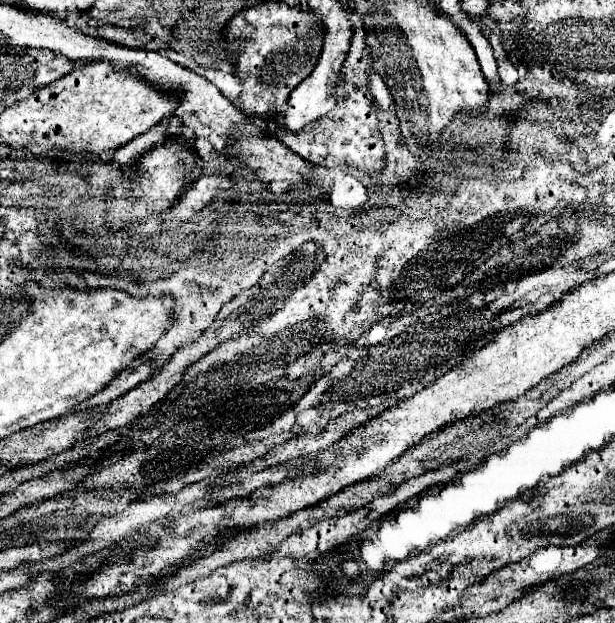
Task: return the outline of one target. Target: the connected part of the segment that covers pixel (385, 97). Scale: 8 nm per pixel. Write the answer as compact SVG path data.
M373 68L368 70L368 74L370 79L369 87L375 100L384 110L388 110L389 106L393 103L393 99L392 95L390 98L390 91L388 91L386 83L384 83L380 75L376 74Z

